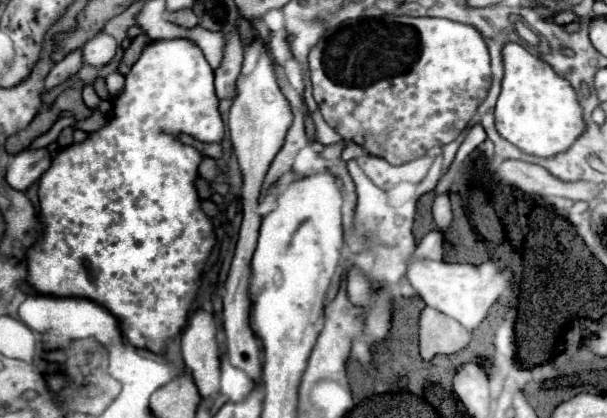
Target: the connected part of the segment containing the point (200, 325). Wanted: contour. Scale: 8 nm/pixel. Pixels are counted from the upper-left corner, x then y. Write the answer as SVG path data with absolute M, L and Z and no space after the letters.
M196 309L182 331L182 357L204 401L220 389L220 355L212 313Z

